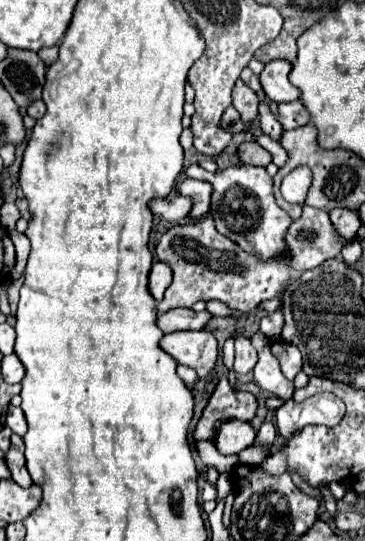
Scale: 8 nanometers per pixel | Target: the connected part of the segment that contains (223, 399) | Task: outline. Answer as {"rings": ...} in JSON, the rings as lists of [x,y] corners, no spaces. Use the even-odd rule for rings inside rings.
{"rings":[[[222,377],[216,385],[204,415],[200,417],[194,439],[212,439],[216,433],[216,425],[222,425],[228,419],[240,419],[240,421],[252,421],[256,417],[258,399],[252,393],[246,391],[232,391],[228,385],[228,379]]]}

